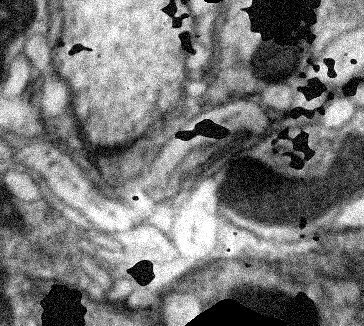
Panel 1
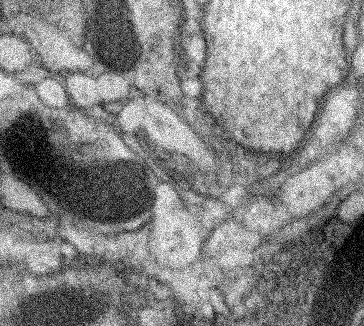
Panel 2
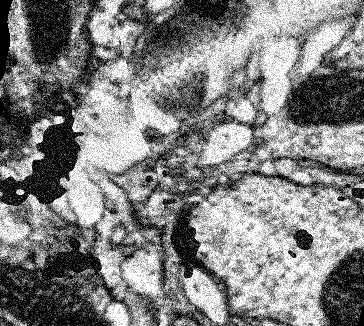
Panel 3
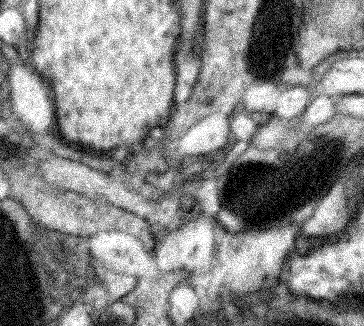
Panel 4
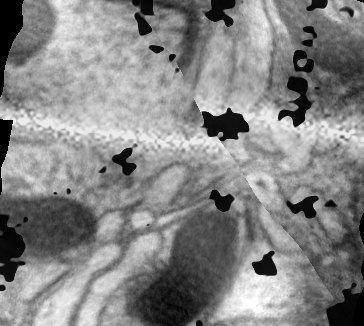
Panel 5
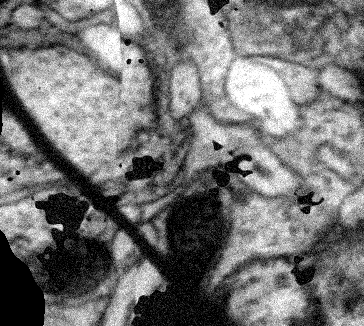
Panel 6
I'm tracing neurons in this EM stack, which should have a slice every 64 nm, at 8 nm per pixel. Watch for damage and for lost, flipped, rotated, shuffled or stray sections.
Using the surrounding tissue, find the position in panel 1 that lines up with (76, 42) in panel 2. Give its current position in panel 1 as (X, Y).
(319, 53)

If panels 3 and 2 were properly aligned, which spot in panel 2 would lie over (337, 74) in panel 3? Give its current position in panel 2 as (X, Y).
(88, 31)

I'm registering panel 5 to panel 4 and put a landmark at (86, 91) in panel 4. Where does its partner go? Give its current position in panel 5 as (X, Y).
(148, 62)

